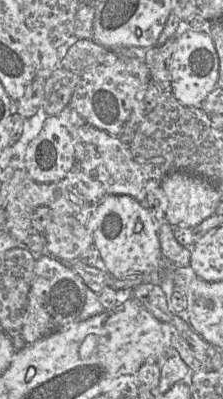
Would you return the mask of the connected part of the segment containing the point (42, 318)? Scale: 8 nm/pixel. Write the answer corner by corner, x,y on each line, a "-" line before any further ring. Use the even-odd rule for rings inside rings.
36,255
34,278
28,295
21,337
33,344
78,321
86,299
87,287
68,263
49,255

